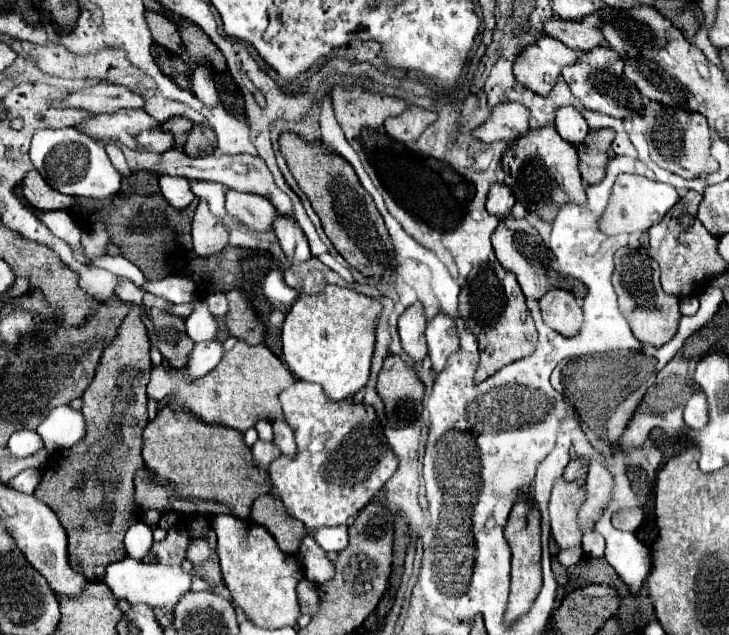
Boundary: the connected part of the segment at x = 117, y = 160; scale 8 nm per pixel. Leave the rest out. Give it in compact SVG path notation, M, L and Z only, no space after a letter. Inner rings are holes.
M106 143L106 153L108 153L108 157L110 157L112 165L120 171L120 175L128 177L128 175L132 173L132 171L128 169L126 159L124 159L124 155L122 155L122 151L120 151L120 147L118 147L118 145L114 145L114 143Z

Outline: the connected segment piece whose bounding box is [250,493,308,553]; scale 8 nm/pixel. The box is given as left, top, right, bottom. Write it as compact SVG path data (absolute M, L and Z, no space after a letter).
M262 495L254 501L252 511L250 511L250 519L262 527L266 527L274 539L278 541L278 547L284 553L298 553L300 543L304 539L304 535L308 533L304 523L296 521L294 517L290 517L282 505L280 499L268 495Z

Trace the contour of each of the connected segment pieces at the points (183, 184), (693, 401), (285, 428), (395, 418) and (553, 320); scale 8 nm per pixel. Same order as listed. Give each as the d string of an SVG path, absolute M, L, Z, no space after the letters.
M160 175L160 189L162 189L162 195L168 199L168 203L176 209L188 207L194 199L194 193L190 191L190 183L184 177Z
M694 393L684 409L684 421L690 429L702 429L708 423L708 401L704 393Z
M276 419L272 423L274 427L274 443L280 447L284 455L294 455L296 453L296 443L294 443L294 431L284 419Z
M388 355L384 359L376 387L384 399L386 417L392 427L410 425L420 417L426 387L414 367L406 365L400 355Z
M550 289L542 295L540 309L544 323L562 335L572 337L582 327L582 309L570 291Z

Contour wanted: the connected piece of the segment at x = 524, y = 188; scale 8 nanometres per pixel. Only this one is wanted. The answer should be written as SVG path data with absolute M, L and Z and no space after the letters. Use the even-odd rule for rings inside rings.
M554 125L530 129L528 135L516 139L516 143L508 145L502 155L502 169L506 173L504 183L514 189L516 201L522 201L528 211L534 211L546 221L556 217L556 211L566 201L584 205L586 193L584 183L578 171L578 155L576 147L564 139L560 139ZM544 175L544 177L540 177Z

